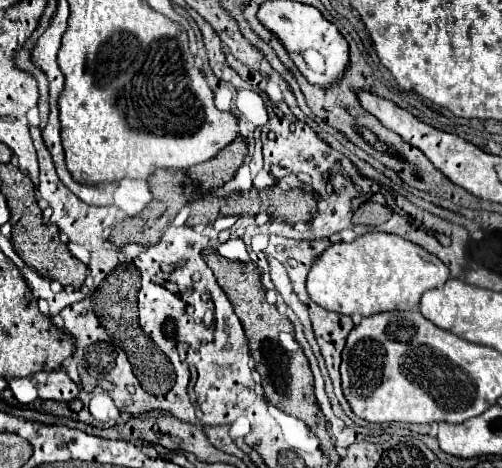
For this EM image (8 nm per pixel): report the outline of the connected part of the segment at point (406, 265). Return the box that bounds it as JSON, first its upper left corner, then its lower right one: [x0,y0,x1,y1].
[308,233,450,315]

